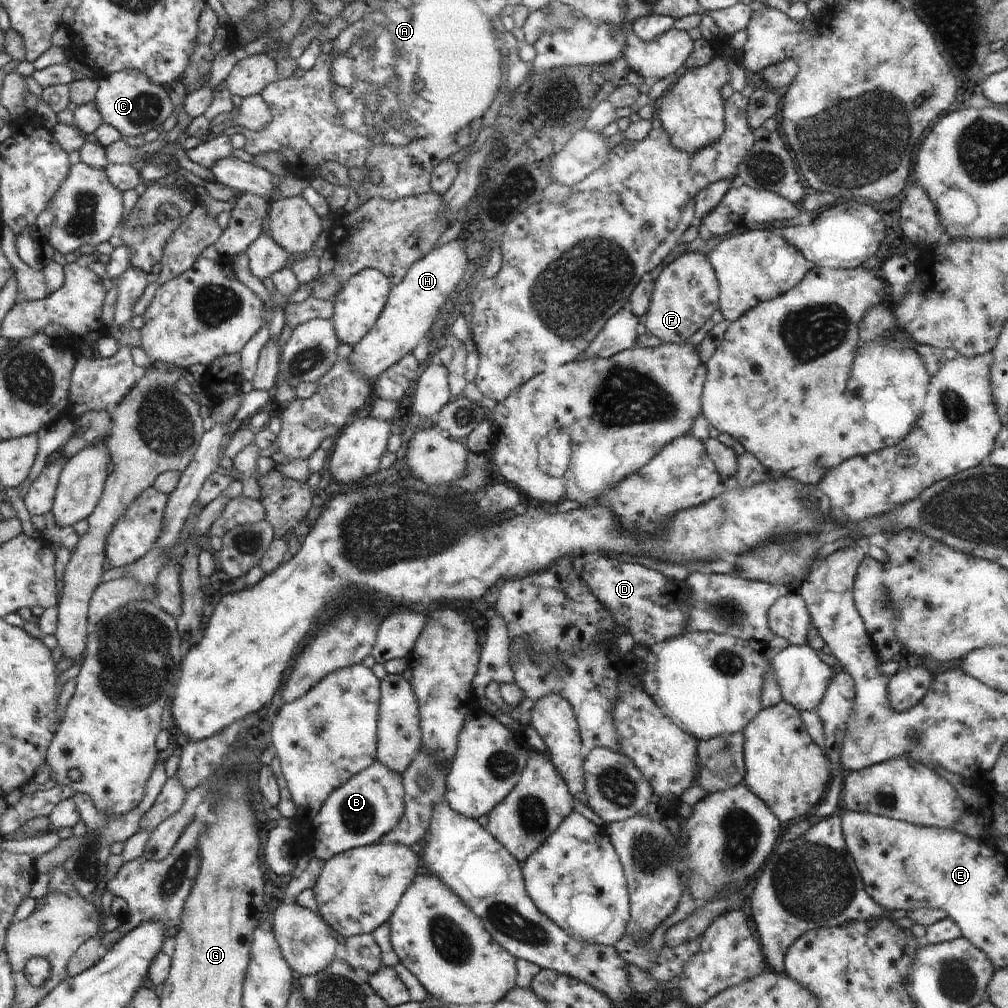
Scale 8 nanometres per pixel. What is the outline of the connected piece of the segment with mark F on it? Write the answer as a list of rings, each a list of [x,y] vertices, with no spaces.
[[[697,252],[686,253],[666,266],[653,281],[650,306],[643,318],[647,332],[663,343],[683,343],[712,318],[719,310],[720,284],[716,272],[706,256]]]

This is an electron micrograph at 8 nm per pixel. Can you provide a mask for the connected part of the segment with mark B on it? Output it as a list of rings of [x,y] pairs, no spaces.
[[[376,760],[328,795],[310,822],[308,852],[327,861],[344,851],[380,842],[404,816],[404,793],[402,776]]]

